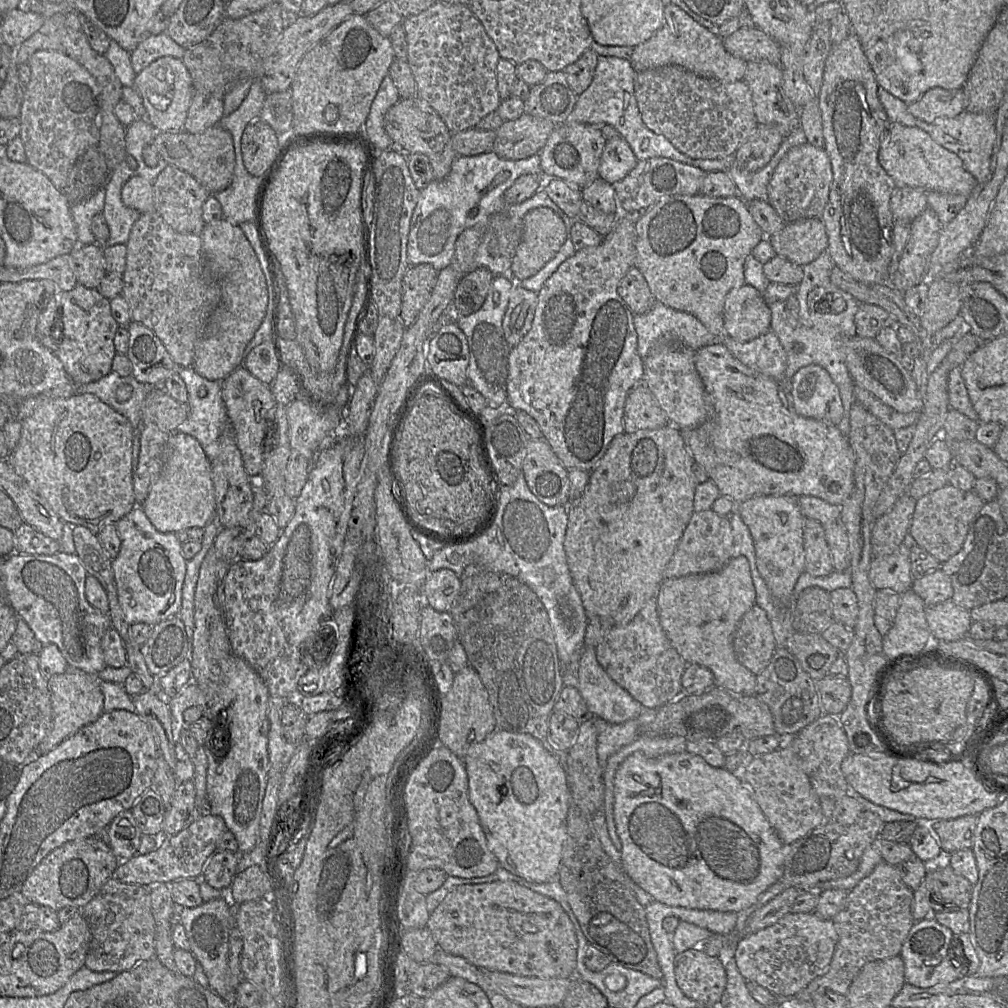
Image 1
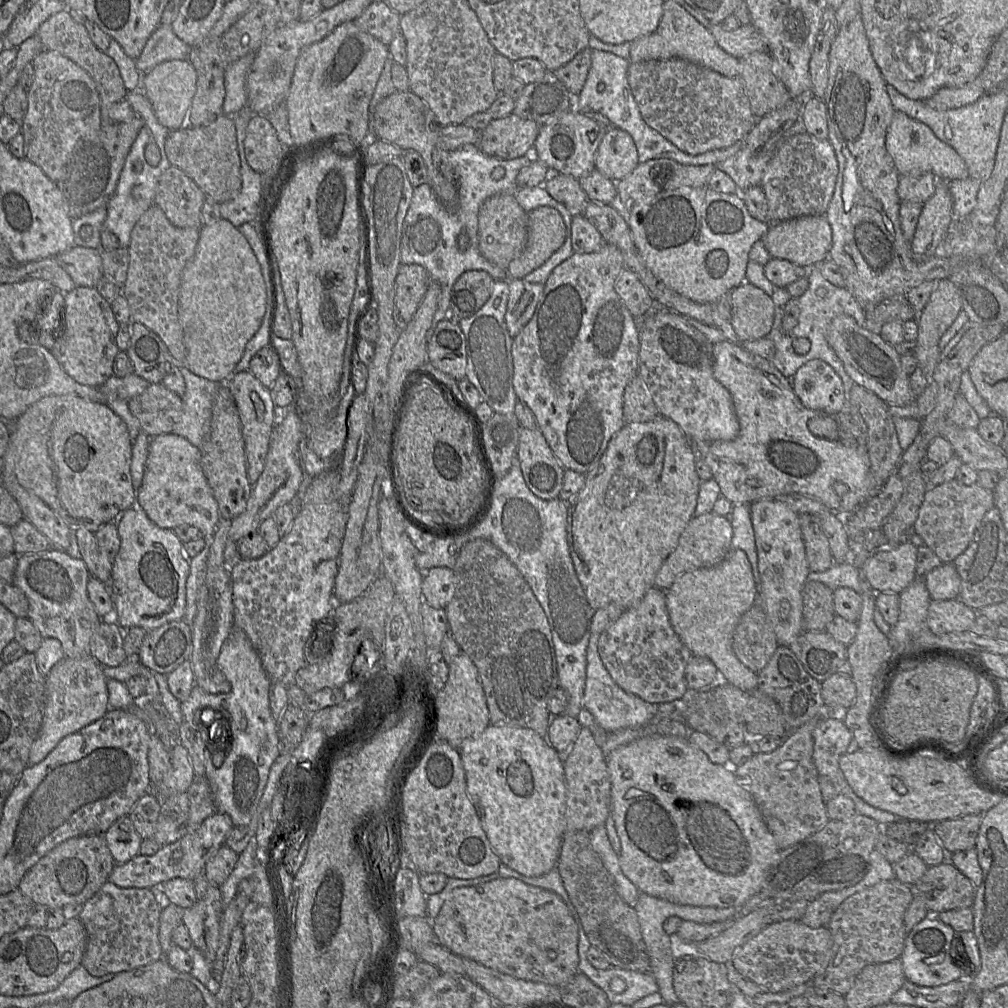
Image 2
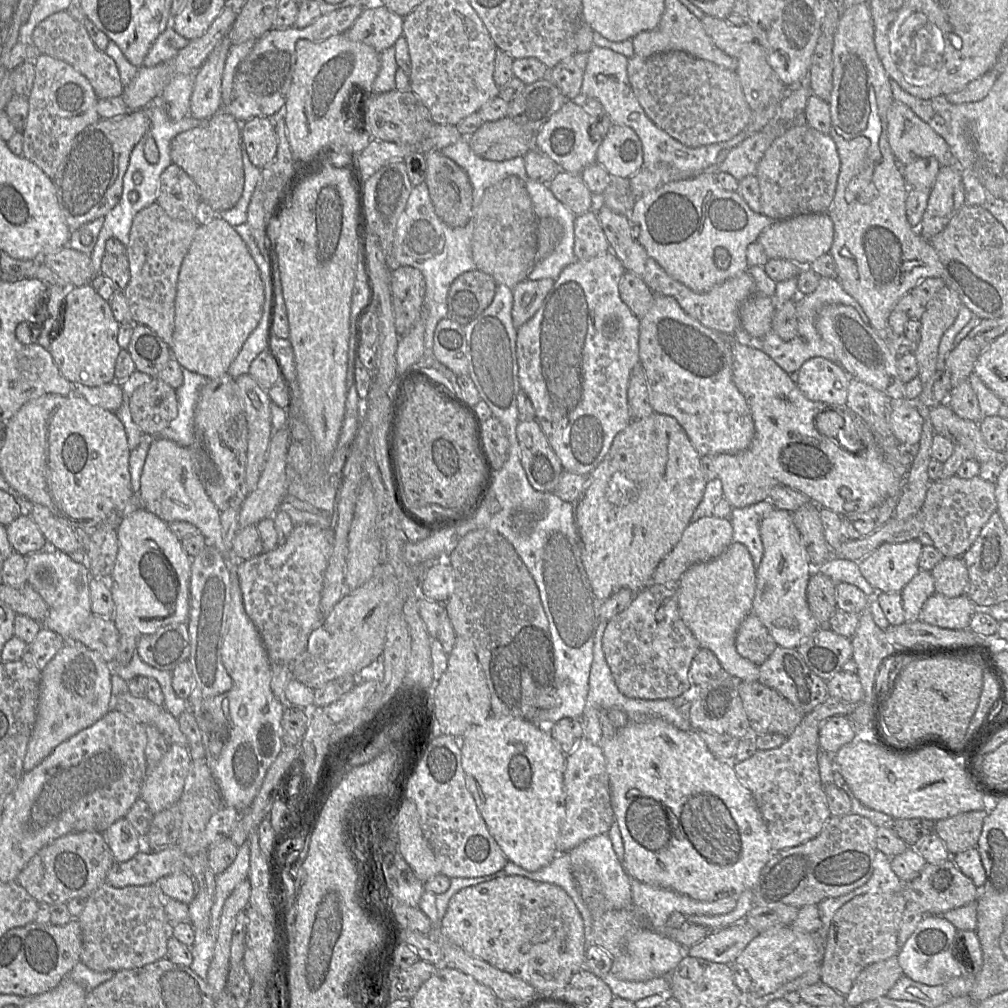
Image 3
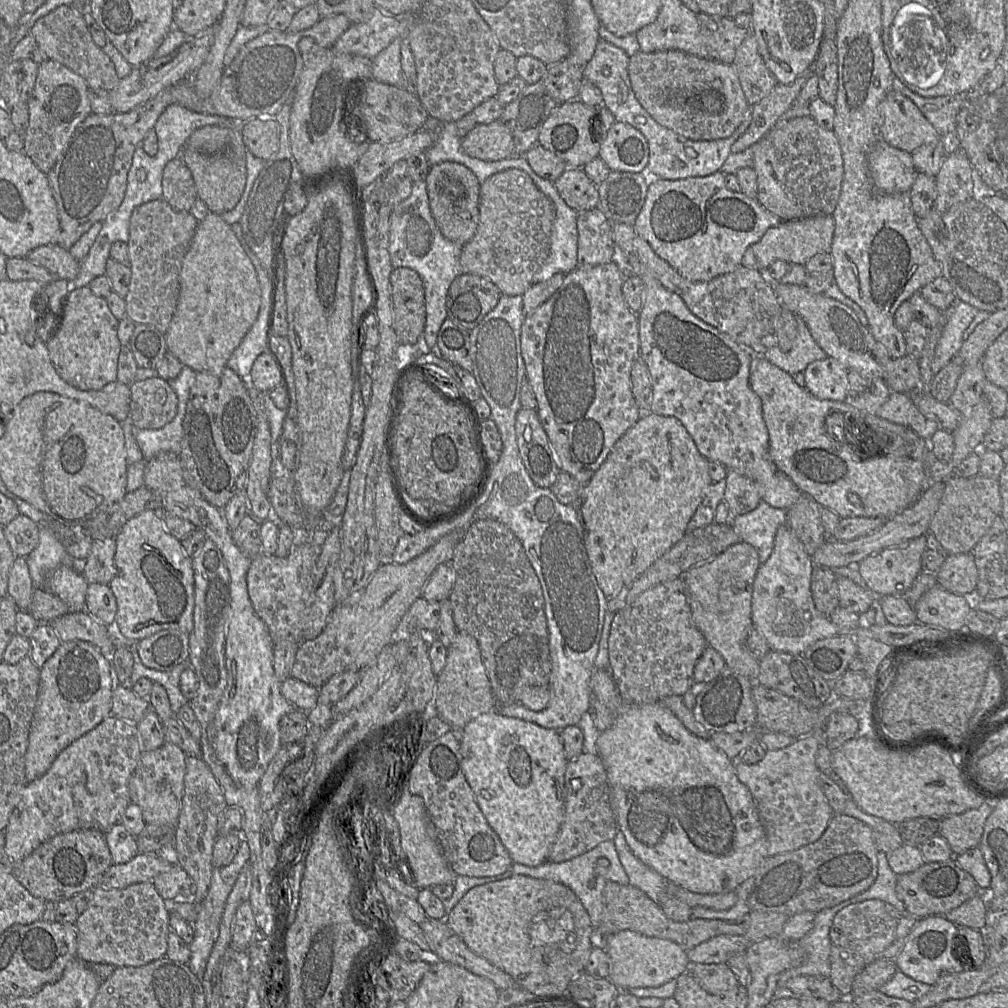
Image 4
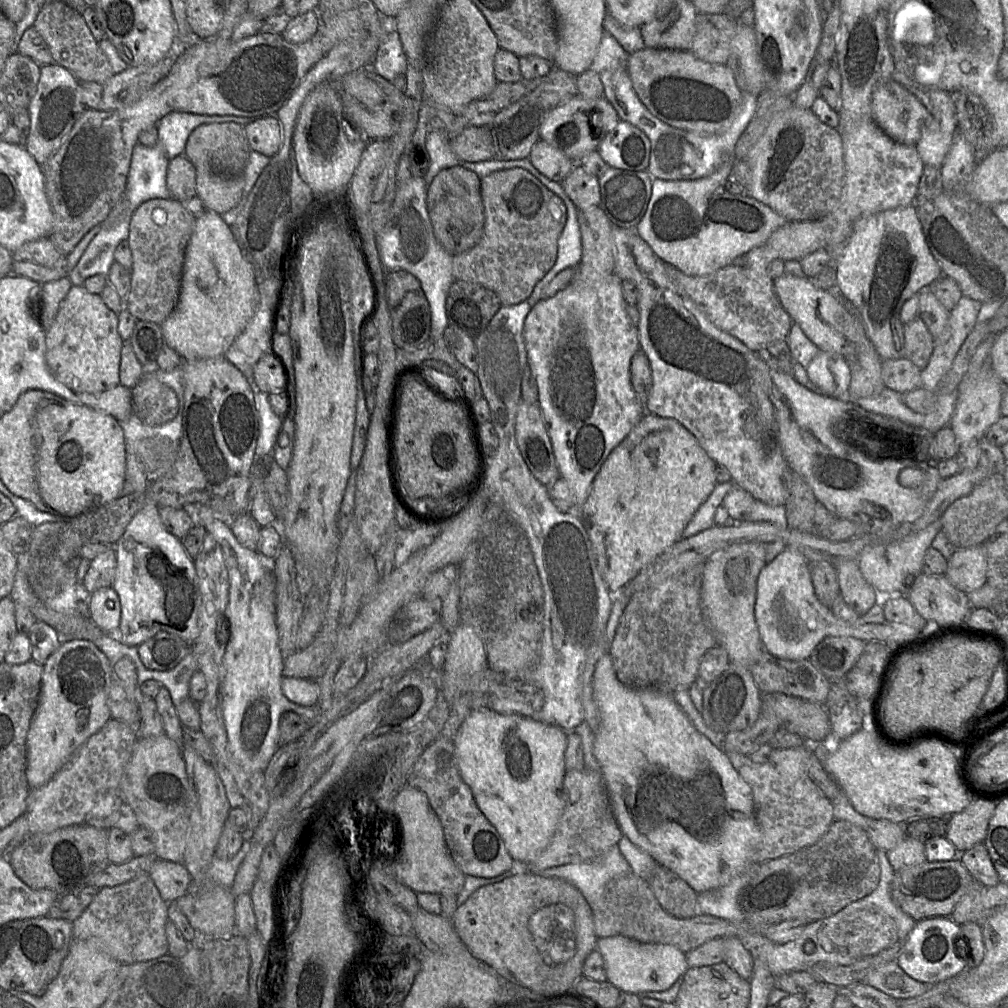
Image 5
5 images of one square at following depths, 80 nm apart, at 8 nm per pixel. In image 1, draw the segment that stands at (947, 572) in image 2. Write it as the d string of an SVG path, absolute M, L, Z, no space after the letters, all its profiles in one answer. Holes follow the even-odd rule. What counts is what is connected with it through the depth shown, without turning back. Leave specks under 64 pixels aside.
M939 568L914 580L911 590L922 598L926 606L933 606L948 600L953 596L950 577Z

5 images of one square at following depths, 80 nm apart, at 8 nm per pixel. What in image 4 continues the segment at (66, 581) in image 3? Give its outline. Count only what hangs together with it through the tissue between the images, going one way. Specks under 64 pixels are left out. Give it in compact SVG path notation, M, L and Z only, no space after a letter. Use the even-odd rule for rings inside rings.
M62 565L47 576L44 589L59 597L69 612L81 612L85 610L88 586L83 574Z

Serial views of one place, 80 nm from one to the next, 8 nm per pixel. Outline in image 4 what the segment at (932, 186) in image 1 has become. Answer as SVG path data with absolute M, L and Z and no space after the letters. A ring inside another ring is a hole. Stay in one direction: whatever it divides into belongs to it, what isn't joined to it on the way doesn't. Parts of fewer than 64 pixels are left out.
M893 89L881 102L879 111L883 120L880 128L881 139L892 147L912 153L924 144L937 142L942 139L913 101Z

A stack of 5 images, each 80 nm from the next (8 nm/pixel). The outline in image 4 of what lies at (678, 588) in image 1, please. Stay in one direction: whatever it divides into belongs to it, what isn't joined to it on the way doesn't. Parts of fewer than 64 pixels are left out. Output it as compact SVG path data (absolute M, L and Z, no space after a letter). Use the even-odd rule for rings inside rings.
M738 542L714 559L695 565L684 575L687 599L693 621L707 640L724 658L726 666L756 682L759 661L746 647L746 639L754 628L752 594L756 573L760 567L757 550L746 542Z

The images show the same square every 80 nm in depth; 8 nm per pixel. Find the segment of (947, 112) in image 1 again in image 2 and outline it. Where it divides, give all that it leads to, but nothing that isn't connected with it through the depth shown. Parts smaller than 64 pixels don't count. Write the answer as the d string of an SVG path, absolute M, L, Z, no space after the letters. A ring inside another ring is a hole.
M976 78L961 88L941 88L925 102L936 110L956 109L976 102L984 94L985 91Z

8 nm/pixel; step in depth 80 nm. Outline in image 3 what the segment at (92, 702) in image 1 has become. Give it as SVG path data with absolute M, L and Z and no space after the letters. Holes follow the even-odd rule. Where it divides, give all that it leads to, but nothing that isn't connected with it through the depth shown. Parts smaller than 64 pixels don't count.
M65 641L65 645L48 662L41 672L36 721L28 743L23 763L24 772L32 770L41 763L60 743L90 727L113 707L114 696L111 692L112 664L106 663L101 656L76 641Z

